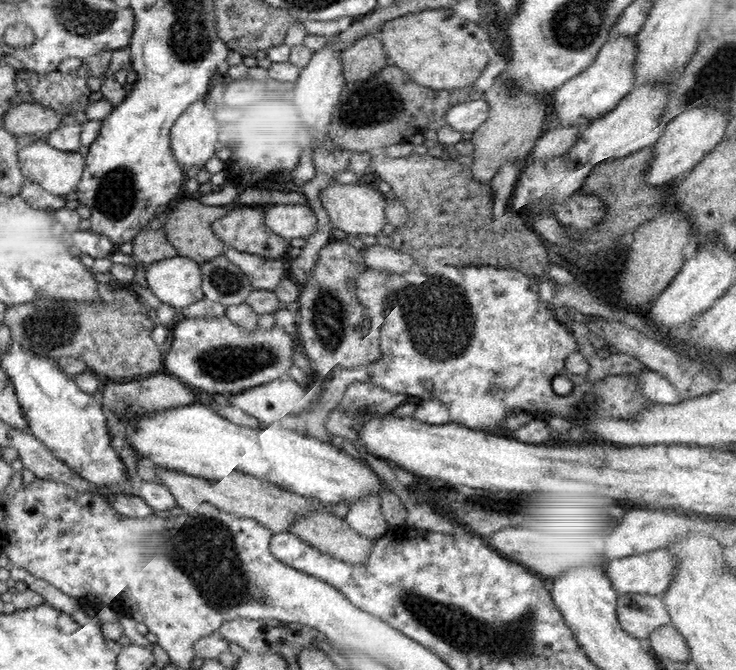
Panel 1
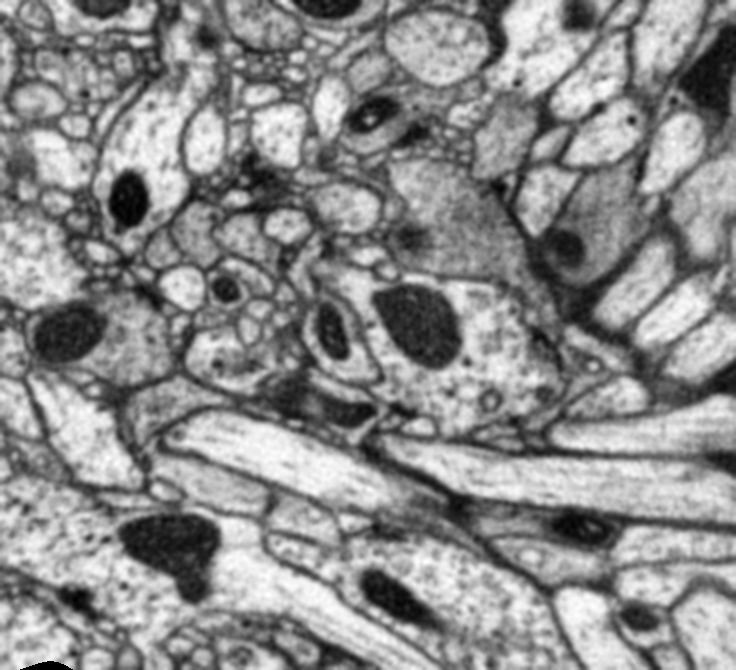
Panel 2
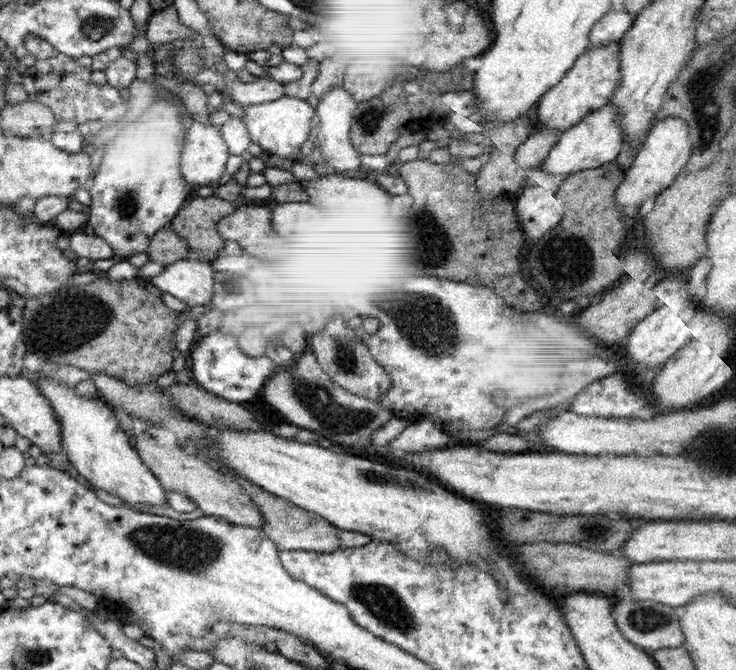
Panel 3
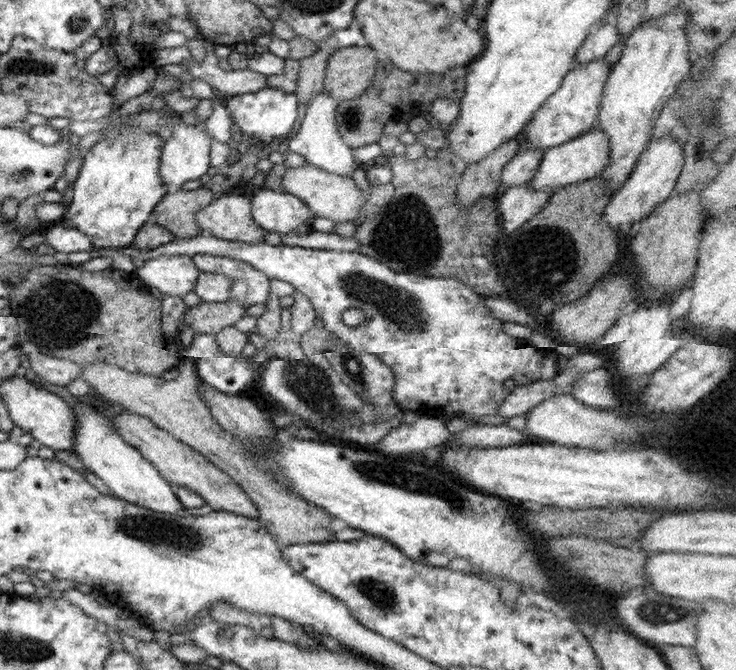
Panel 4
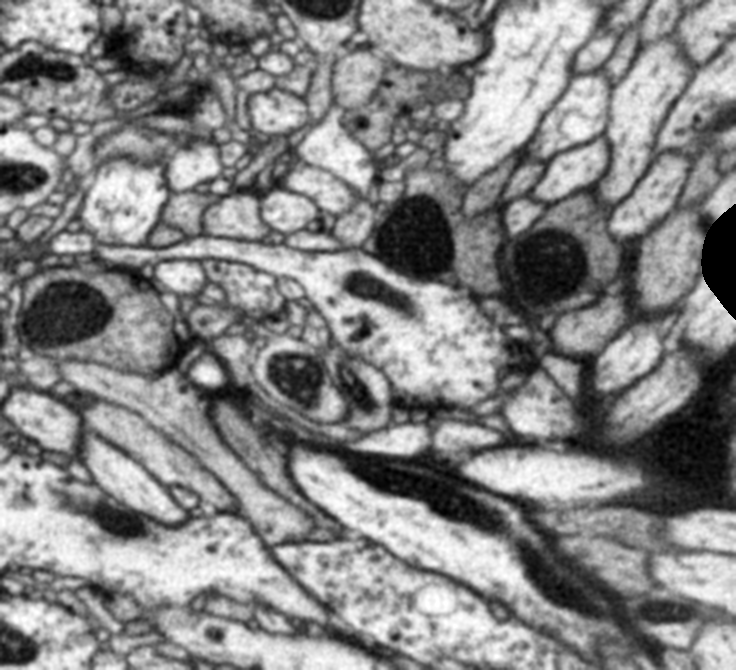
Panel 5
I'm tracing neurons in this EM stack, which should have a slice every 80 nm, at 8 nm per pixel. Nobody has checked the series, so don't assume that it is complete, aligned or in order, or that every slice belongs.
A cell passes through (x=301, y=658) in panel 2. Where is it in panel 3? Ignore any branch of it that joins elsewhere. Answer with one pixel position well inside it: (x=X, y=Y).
(x=292, y=647)

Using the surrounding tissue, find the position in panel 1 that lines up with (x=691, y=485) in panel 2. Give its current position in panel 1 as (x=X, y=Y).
(x=701, y=471)

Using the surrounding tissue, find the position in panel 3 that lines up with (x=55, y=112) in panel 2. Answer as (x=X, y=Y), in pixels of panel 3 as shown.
(x=54, y=129)

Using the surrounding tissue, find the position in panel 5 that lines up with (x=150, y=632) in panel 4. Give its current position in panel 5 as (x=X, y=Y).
(x=140, y=631)

